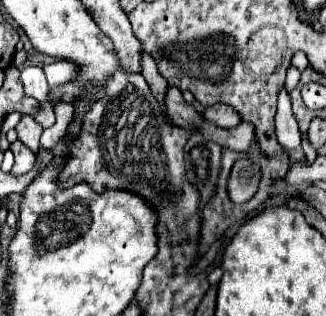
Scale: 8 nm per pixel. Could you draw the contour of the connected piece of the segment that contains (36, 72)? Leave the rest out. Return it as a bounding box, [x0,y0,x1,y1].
[21,65,57,105]

